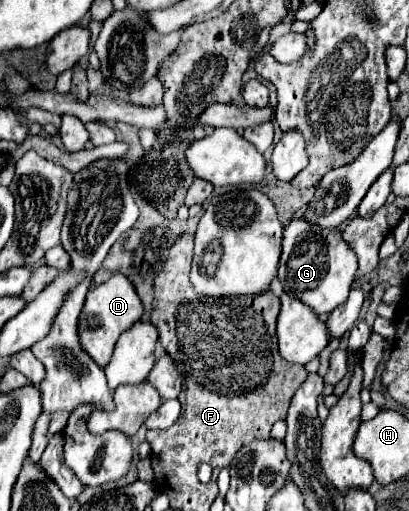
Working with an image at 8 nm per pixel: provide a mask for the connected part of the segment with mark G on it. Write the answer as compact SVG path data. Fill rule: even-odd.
M303 217L293 219L285 227L283 253L279 263L279 281L283 291L299 301L305 301L315 313L331 313L337 305L347 299L351 283L357 275L357 255L343 239L337 227L319 227Z

